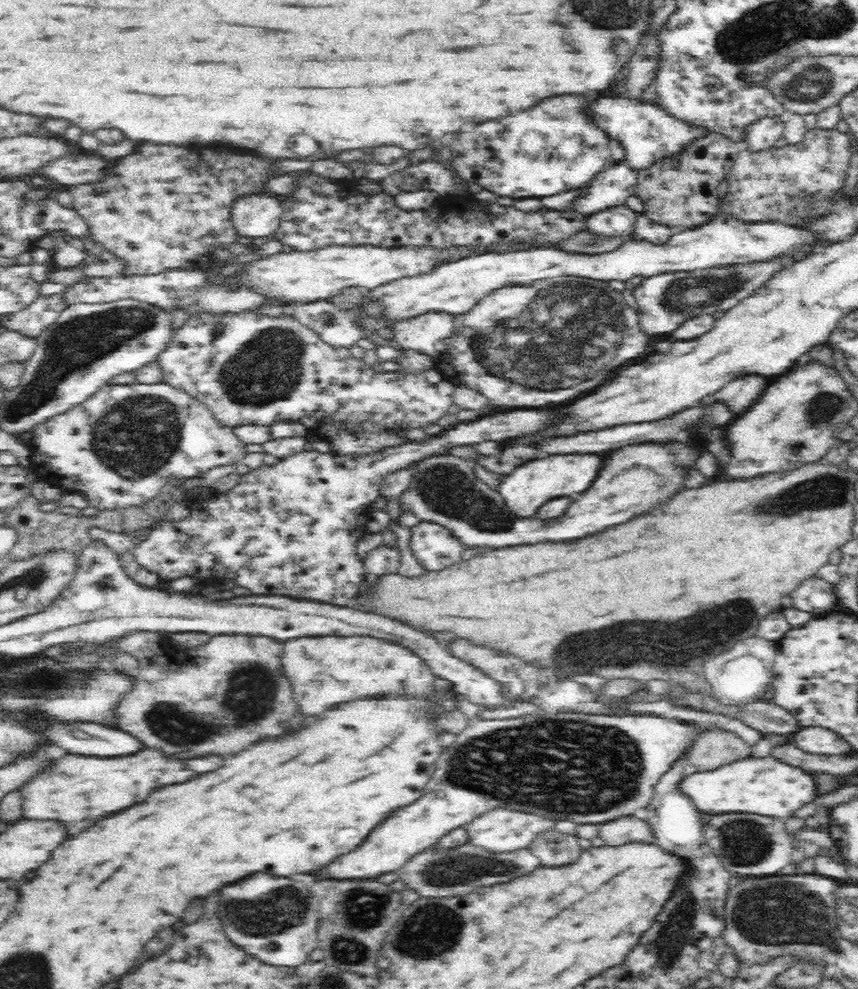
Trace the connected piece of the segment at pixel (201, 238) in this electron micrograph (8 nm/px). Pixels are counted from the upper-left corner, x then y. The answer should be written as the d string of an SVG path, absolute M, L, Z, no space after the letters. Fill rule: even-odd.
M144 144L140 148L140 154L121 157L114 166L110 166L100 184L90 183L69 188L73 198L73 208L88 223L94 237L94 242L102 249L111 251L117 258L125 261L125 269L122 274L158 274L172 268L186 269L195 266L210 257L210 252L216 248L230 248L233 243L239 240L238 232L230 223L230 206L238 197L248 194L256 194L268 191L264 183L277 174L271 174L271 163L274 162L268 157L250 156L250 154L232 154L228 150L210 150L210 148L200 148L200 150L188 150L188 148L178 148L178 146L152 146Z

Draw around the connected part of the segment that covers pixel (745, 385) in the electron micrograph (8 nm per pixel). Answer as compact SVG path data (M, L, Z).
M744 376L744 378L738 378L738 380L728 382L728 386L724 386L720 392L716 392L710 402L720 400L722 404L730 406L730 412L732 414L742 414L762 396L762 390L766 390L766 386L768 386L768 380L762 378L762 376Z

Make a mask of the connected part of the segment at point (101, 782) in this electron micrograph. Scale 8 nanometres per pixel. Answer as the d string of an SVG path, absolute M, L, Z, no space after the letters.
M140 750L122 758L96 758L66 754L56 764L22 786L24 794L24 818L58 820L68 828L68 834L80 834L90 828L104 814L114 814L144 802L148 794L160 786L180 784L196 778L198 774L188 770L184 760L170 760L160 750Z

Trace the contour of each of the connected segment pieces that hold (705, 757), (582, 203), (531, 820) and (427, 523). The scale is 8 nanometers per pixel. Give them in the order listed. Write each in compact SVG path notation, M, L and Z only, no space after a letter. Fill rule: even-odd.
M714 728L701 731L692 742L688 757L690 770L714 770L716 766L750 756L750 746L733 731Z
M628 161L614 162L594 177L586 194L572 204L572 210L591 215L607 207L624 205L626 198L635 194L638 177L638 170L632 169Z
M494 808L476 818L472 824L465 825L465 829L468 831L470 843L498 853L514 852L530 846L542 832L554 828L554 824L556 824L554 820L546 820L534 814ZM490 842L492 844L508 842L508 846L490 846Z
M422 520L410 529L413 556L426 571L438 571L462 561L467 546L453 532L432 520Z

